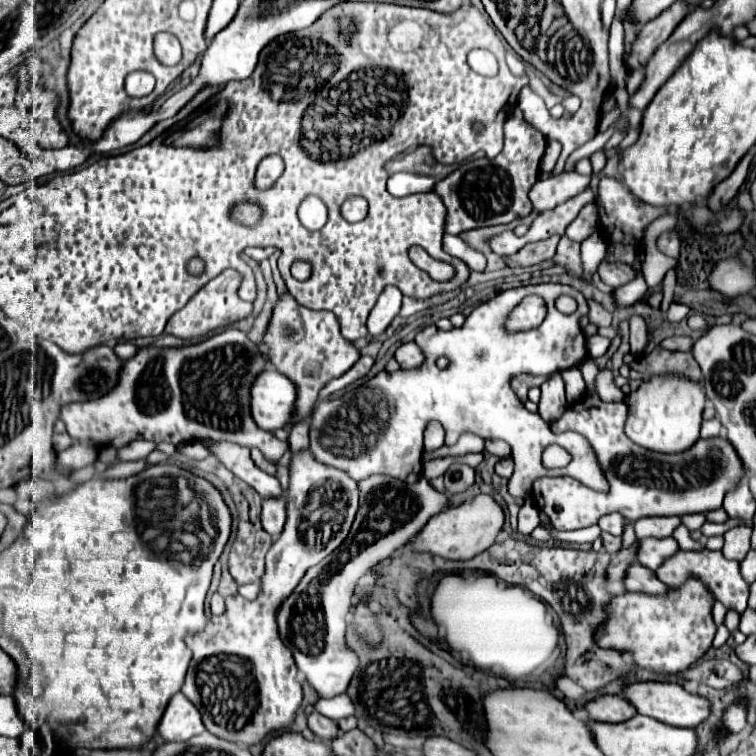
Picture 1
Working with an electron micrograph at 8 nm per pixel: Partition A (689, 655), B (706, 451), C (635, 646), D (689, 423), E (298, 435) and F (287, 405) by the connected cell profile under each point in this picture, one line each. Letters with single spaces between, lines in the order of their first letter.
A C
B
D
E
F

